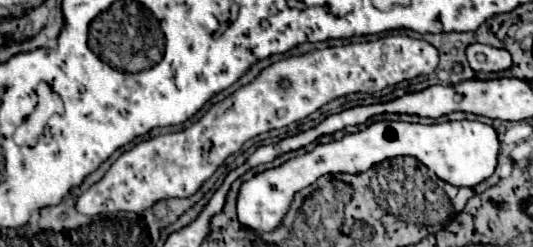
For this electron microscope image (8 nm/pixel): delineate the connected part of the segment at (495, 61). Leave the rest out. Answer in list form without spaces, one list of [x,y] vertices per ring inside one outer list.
[[[470,44],[466,58],[474,72],[500,72],[512,66],[512,56],[504,48],[492,48],[486,44]]]

